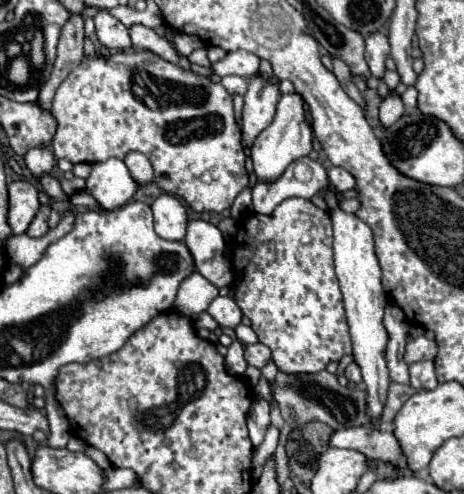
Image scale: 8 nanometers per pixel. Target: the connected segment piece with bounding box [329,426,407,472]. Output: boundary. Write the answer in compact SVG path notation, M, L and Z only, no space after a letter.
M367 426L343 428L343 430L335 430L331 434L329 446L357 450L357 452L365 454L367 458L371 456L375 460L381 460L383 464L393 464L393 466L403 468L403 472L407 472L405 456L401 454L401 448L393 434L379 432L379 430L373 430Z

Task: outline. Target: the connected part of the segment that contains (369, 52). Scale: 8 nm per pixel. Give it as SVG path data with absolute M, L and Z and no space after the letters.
M373 32L365 40L365 60L369 64L369 70L373 76L383 78L385 74L385 60L389 56L389 40L381 32Z

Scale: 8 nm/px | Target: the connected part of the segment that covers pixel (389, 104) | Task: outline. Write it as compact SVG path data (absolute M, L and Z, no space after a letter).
M389 94L389 96L383 100L383 104L381 104L381 114L379 114L383 126L389 128L389 126L395 124L403 114L405 114L405 108L403 108L401 98Z

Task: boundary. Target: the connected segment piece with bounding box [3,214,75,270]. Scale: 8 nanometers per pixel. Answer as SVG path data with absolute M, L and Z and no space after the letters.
M67 214L61 218L59 226L49 230L45 236L41 238L31 238L27 234L21 234L21 236L9 236L3 246L7 250L7 256L11 260L11 264L17 264L21 270L27 270L29 266L33 266L41 256L43 252L47 250L47 246L55 240L59 240L61 236L65 236L71 228L73 228L73 220L75 216L73 214Z

